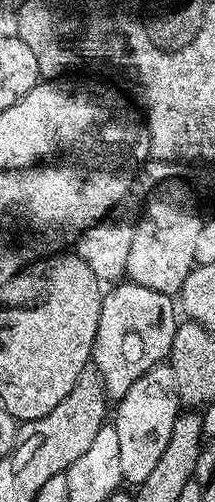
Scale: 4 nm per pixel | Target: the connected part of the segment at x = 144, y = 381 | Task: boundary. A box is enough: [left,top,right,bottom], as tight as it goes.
[113,362,181,486]

